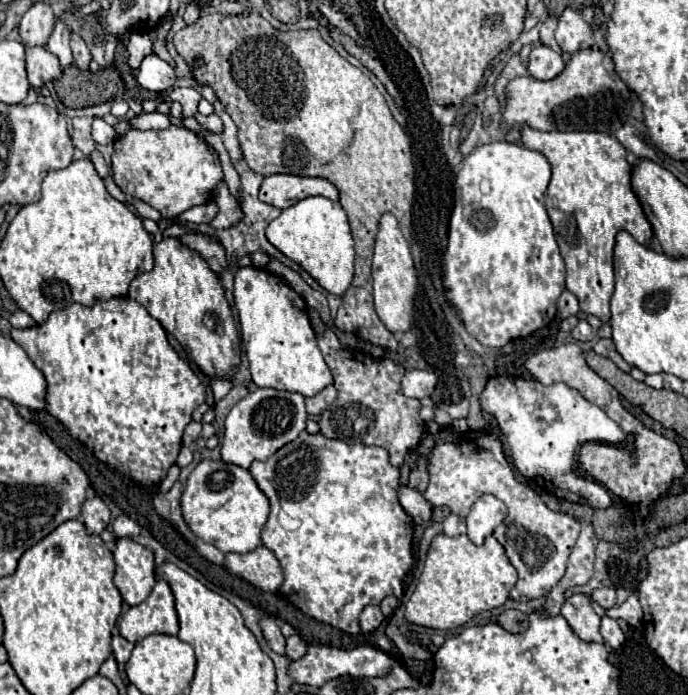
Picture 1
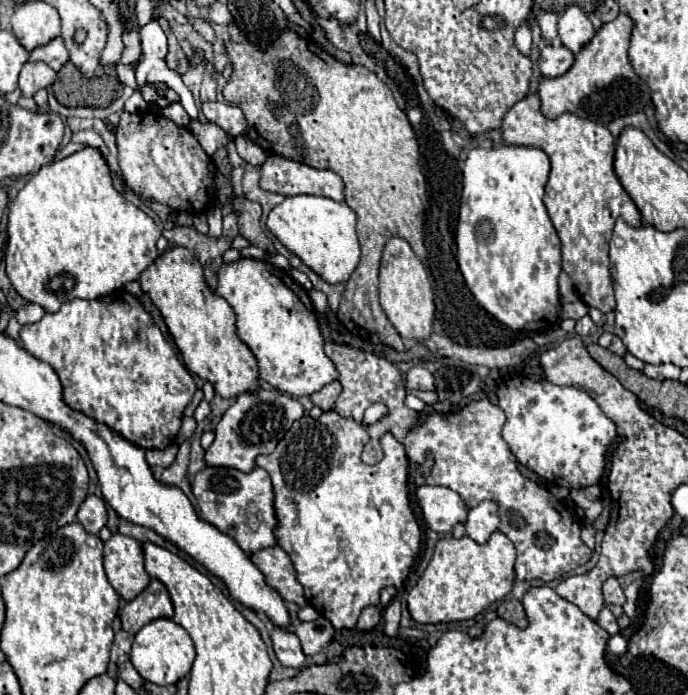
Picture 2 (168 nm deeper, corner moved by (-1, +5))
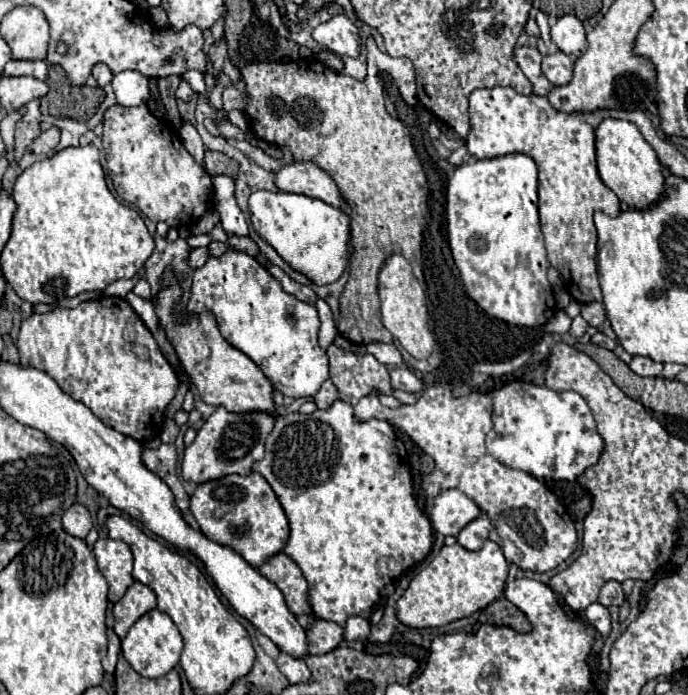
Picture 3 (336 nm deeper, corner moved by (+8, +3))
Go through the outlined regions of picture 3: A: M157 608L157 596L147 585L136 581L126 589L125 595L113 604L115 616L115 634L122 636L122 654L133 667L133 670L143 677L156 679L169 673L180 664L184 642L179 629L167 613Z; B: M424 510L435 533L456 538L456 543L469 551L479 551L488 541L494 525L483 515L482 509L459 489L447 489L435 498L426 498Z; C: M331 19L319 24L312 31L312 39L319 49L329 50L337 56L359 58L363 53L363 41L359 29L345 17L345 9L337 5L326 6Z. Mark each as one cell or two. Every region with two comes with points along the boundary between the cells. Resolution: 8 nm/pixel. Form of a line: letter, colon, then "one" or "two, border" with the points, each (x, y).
A: two, border (155, 608), (147, 610), (127, 632), (121, 635)
B: two, border (482, 515), (471, 520), (456, 537)
C: one

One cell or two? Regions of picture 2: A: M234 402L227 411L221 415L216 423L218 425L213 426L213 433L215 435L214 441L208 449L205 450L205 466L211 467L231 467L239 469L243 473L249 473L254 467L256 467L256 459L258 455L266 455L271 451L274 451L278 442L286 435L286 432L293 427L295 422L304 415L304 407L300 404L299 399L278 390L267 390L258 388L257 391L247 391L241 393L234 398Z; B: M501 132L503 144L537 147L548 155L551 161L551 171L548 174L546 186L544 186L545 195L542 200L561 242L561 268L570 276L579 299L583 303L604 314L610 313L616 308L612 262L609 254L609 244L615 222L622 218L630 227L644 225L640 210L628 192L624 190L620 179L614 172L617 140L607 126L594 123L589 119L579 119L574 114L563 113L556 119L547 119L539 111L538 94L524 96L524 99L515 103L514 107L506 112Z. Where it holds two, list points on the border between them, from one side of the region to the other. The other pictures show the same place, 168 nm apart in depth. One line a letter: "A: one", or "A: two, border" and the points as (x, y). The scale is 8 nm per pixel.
A: one
B: one

